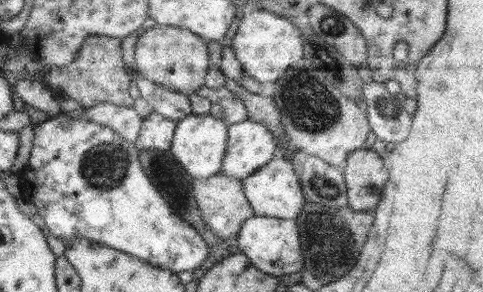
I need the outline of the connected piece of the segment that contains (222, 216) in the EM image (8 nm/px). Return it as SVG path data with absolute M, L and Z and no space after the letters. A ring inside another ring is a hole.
M222 172L210 179L196 179L195 194L207 224L223 238L239 237L246 220L256 215L254 205L247 196L244 179L227 176Z

